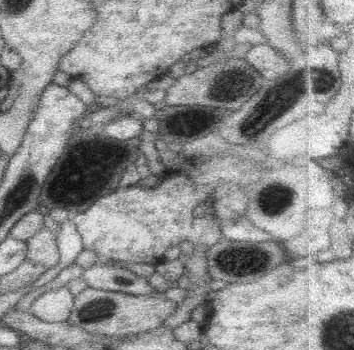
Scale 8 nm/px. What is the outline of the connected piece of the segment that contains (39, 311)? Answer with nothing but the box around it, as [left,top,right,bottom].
[28,286,74,323]

